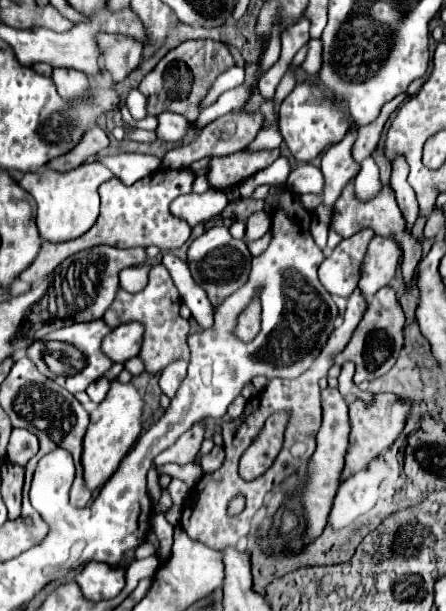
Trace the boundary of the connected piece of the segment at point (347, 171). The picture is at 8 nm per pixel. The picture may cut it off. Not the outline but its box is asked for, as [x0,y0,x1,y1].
[301,132,359,211]

